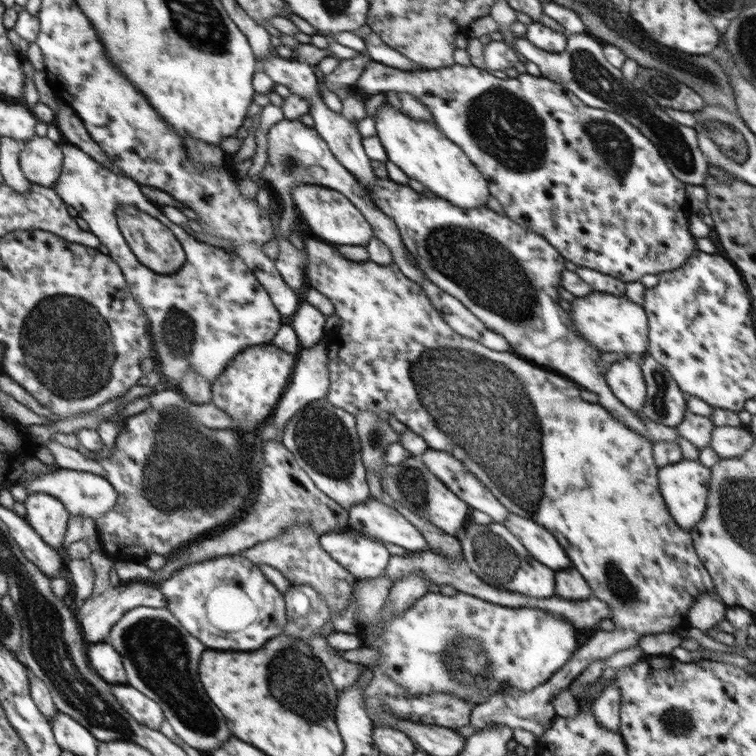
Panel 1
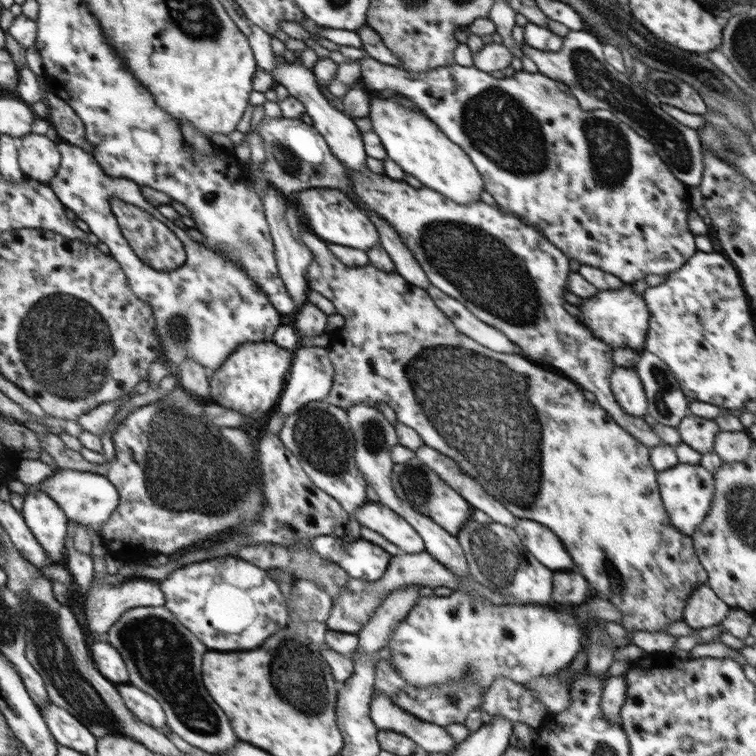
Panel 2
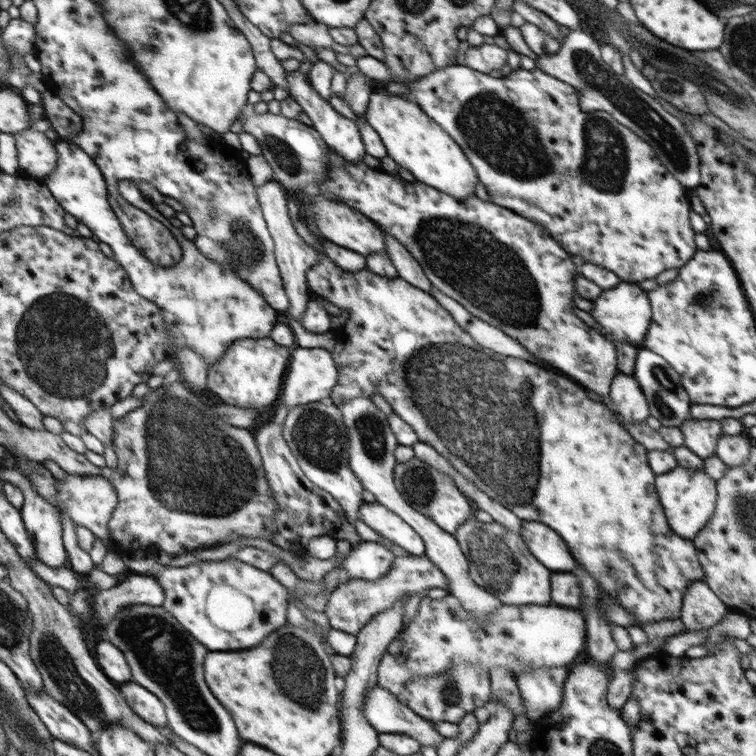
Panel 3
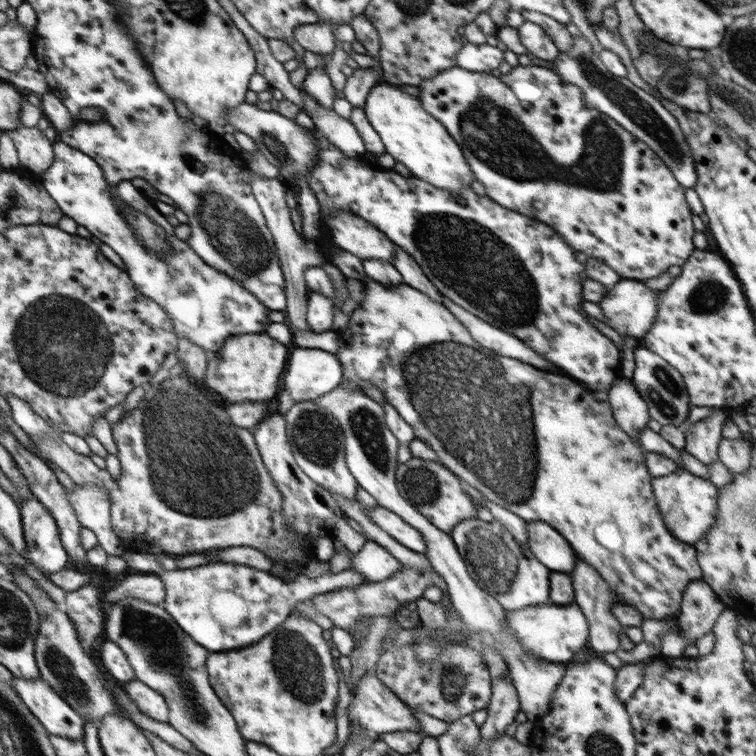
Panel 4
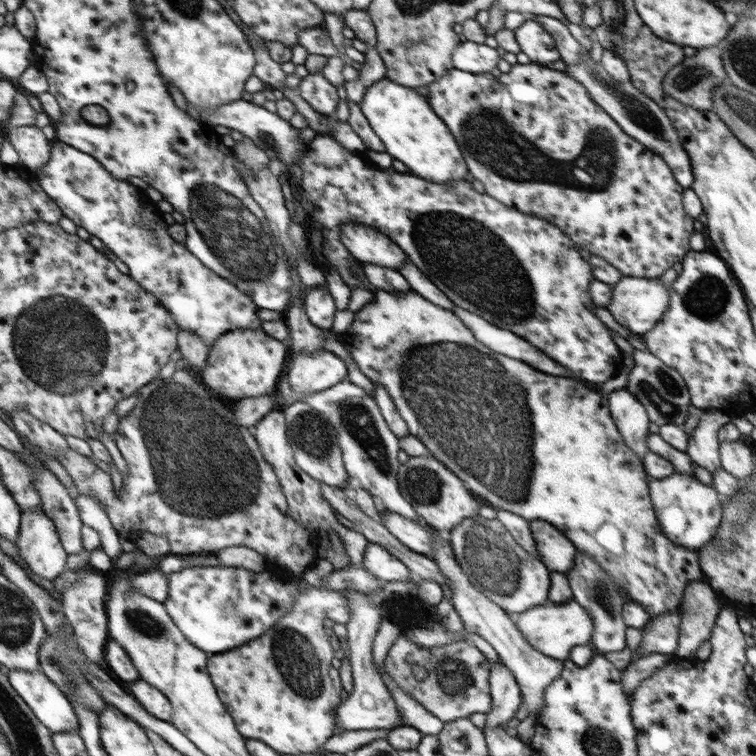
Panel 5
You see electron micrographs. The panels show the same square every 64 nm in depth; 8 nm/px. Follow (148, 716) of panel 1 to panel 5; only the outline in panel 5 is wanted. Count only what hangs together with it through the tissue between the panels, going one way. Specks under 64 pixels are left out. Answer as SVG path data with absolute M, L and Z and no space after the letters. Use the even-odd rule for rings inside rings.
M139 678L130 684L130 692L150 715L164 722L172 722L174 710L161 690Z

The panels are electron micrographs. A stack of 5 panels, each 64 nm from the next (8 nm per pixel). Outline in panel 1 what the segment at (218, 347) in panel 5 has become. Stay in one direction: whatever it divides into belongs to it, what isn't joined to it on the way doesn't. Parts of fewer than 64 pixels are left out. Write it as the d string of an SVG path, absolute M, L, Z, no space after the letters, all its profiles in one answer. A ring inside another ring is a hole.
M271 343L249 346L237 354L220 373L220 377L210 384L213 394L211 402L233 417L234 430L241 434L250 432L268 416L272 416L288 385L296 361L295 355L288 354Z

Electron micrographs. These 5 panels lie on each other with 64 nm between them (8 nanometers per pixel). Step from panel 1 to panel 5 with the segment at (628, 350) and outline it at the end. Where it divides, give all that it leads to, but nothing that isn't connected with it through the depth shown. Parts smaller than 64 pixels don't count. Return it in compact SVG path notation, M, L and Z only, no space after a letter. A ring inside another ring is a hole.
M623 276L612 286L611 303L607 309L624 328L634 335L644 335L662 318L669 305L669 287L657 278Z

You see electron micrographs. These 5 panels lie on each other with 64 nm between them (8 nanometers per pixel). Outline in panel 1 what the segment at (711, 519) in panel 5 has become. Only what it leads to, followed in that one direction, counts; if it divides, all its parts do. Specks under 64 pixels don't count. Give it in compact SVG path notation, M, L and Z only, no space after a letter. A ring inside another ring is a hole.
M682 459L680 462L660 467L657 470L659 489L670 514L681 529L690 532L701 520L706 510L711 469L698 460Z

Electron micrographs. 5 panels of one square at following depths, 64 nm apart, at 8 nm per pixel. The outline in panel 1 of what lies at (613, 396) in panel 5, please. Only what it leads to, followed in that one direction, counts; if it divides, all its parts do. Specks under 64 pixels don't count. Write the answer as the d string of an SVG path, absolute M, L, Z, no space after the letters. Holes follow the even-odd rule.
M630 356L613 362L606 372L606 383L612 394L630 410L641 411L647 388L638 357Z

